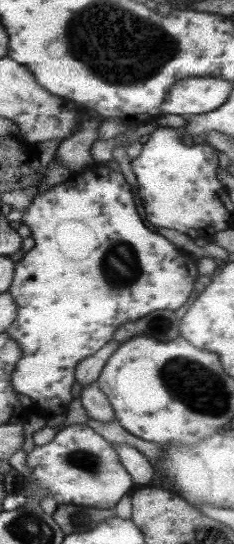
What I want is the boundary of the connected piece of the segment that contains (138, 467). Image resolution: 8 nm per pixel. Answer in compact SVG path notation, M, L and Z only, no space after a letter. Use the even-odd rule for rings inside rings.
M113 444L113 447L120 457L120 462L130 473L136 488L155 484L157 475L154 471L154 467L141 451L137 451L137 448L127 444Z

